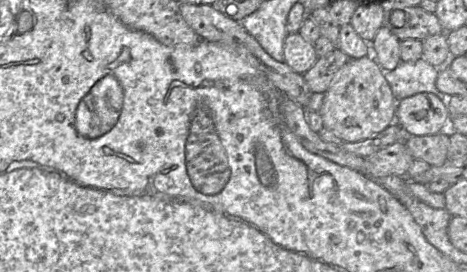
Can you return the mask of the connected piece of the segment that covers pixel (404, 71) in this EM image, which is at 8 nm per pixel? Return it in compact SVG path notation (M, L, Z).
M421 58L416 62L401 61L395 69L385 72L385 79L396 101L418 93L433 93L447 102L447 97L450 96L446 96L436 87L438 74L439 68Z

